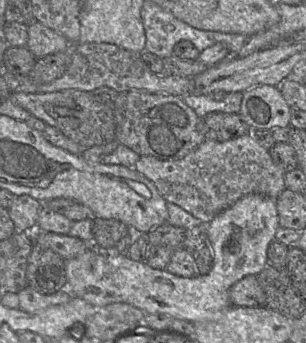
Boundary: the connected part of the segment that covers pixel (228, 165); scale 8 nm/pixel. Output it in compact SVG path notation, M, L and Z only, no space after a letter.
M252 133L224 142L205 140L184 158L178 160L167 161L153 156L140 156L134 169L150 180L167 202L176 204L203 223L210 223L215 216L246 195L261 194L277 199L286 189L286 172L273 161L269 150L260 145Z

